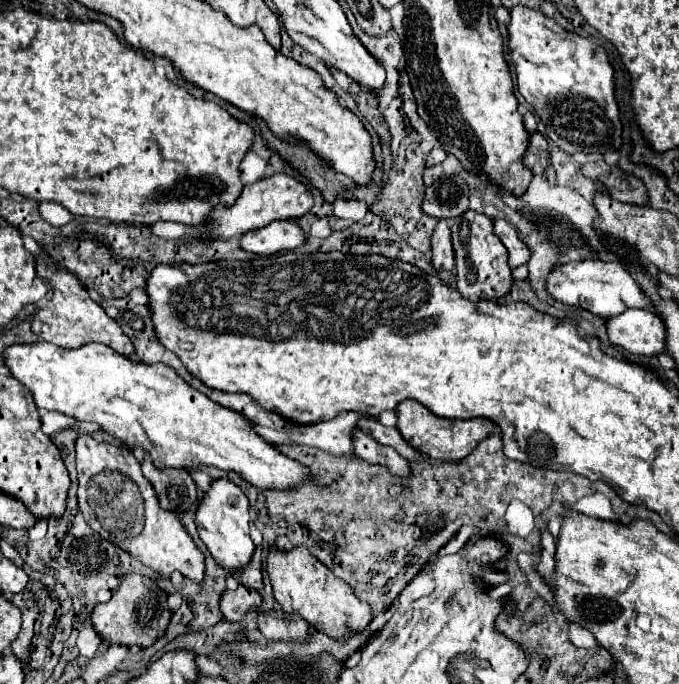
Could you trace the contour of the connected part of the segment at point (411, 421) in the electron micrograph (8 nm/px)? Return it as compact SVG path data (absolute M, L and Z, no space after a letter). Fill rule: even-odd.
M404 401L396 407L396 429L400 431L400 435L404 437L404 441L408 445L412 445L414 449L420 451L420 455L430 457L430 459L438 459L438 461L462 461L464 457L468 457L476 445L488 437L488 433L492 431L494 423L488 419L470 419L470 421L458 421L458 419L444 419L444 417L436 417L432 415L424 405L416 403L416 401Z

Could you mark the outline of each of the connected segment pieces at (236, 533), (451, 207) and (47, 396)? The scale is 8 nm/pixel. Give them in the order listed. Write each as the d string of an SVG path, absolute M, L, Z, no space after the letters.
M226 477L214 479L210 483L210 489L204 493L204 497L196 509L196 527L198 527L200 539L208 547L210 555L226 571L236 571L250 561L250 557L254 553L254 543L248 535L248 527L250 527L248 499L242 493L242 489L238 485L234 485L232 481L228 481Z
M444 173L424 195L422 211L436 219L460 217L468 209L468 185L462 177Z
M36 341L6 347L4 365L14 379L30 389L38 409L98 423L126 447L140 445L160 469L212 465L222 471L232 469L260 489L288 489L312 481L304 465L294 463L294 459L288 459L272 443L256 435L252 423L240 417L240 413L216 405L162 363L146 365L132 361L100 343L60 349L52 343Z

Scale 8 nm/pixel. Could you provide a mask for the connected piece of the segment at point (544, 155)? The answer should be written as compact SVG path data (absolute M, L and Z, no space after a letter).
M538 131L530 137L530 143L522 157L522 163L524 163L524 167L528 167L532 171L532 175L540 175L548 167L548 143L546 141L548 139Z

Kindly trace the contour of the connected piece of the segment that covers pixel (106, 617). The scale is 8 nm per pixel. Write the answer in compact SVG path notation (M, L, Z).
M126 573L120 577L118 589L112 591L112 599L108 603L96 605L96 609L92 611L92 625L96 633L108 643L118 643L124 647L140 645L144 649L156 643L156 639L164 635L170 617L172 613L166 605L166 593L156 585L154 579Z

